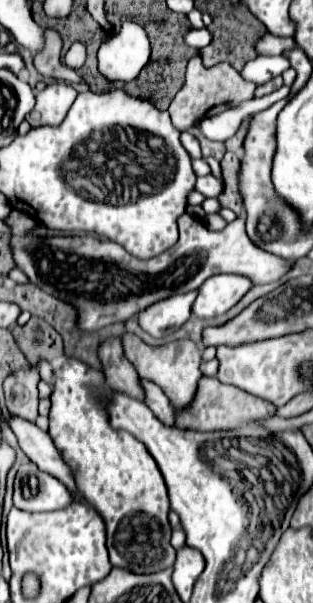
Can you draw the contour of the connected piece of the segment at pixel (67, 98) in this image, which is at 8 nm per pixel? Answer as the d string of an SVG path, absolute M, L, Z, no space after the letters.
M54 82L46 86L42 92L36 94L36 106L28 114L32 120L30 126L44 126L44 124L60 124L62 118L66 116L68 108L72 106L76 98L76 90L70 84L64 82Z

